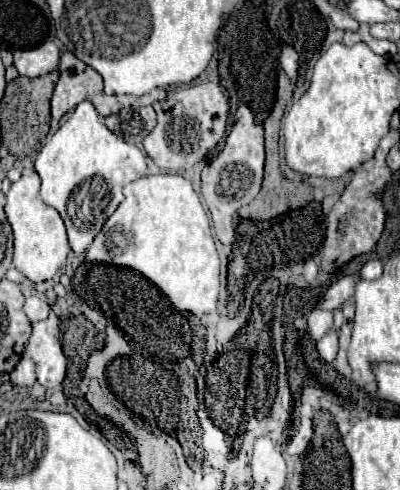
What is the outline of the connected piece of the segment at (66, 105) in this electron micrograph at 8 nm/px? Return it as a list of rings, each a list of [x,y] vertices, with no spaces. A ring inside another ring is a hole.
[[[66,51],[66,53],[62,53],[62,59],[60,59],[60,79],[58,79],[54,95],[52,95],[52,119],[62,119],[64,113],[74,109],[84,99],[90,99],[102,117],[116,113],[116,97],[108,97],[104,93],[102,77],[92,67],[88,67],[80,59],[76,59],[70,51]]]

